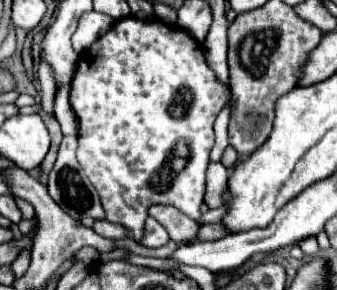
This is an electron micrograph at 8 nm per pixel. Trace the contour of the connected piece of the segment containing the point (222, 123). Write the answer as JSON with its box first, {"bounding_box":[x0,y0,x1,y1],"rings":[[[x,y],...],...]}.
{"bounding_box":[210,102,230,160],"rings":[[[226,102],[226,106],[220,110],[218,118],[216,118],[216,124],[214,124],[214,130],[216,130],[216,144],[210,152],[210,160],[220,160],[224,148],[228,146],[228,120],[230,120],[230,102]]]}

